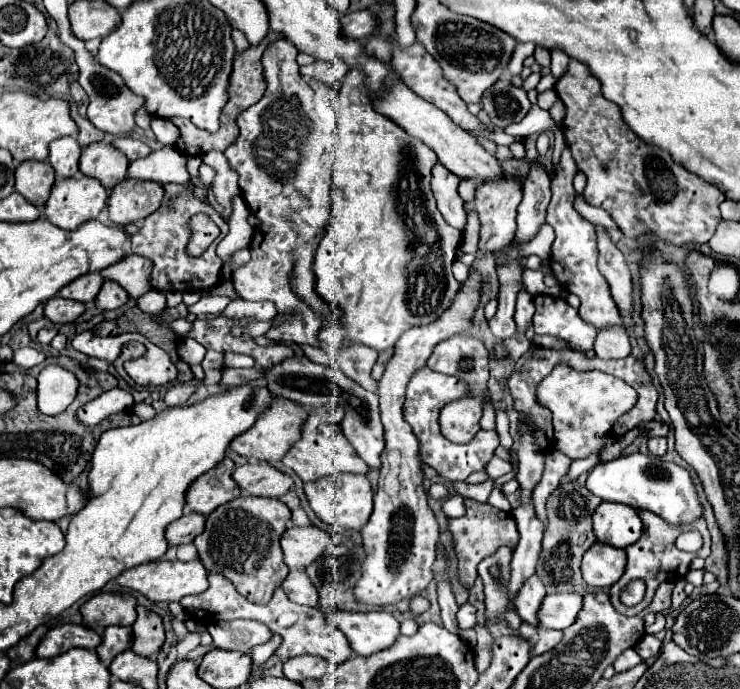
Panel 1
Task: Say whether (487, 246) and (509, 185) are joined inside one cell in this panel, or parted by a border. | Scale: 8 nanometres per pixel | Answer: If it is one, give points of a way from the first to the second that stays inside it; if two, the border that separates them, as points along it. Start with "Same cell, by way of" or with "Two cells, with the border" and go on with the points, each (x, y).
Same cell, by way of (498, 239)

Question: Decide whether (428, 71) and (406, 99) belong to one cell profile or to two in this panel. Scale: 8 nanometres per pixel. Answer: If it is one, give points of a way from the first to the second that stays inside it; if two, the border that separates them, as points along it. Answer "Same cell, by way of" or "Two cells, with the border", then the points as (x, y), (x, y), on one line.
Two cells, with the border (401, 81), (405, 82), (405, 85), (421, 99), (441, 109), (459, 127), (471, 132)

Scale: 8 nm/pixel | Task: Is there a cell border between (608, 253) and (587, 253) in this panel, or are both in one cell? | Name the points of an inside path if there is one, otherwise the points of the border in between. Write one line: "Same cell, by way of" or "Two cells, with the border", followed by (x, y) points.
Two cells, with the border (595, 226), (596, 242), (598, 245), (598, 268), (609, 284), (610, 294), (613, 301), (617, 304), (622, 318), (627, 322), (628, 329)

